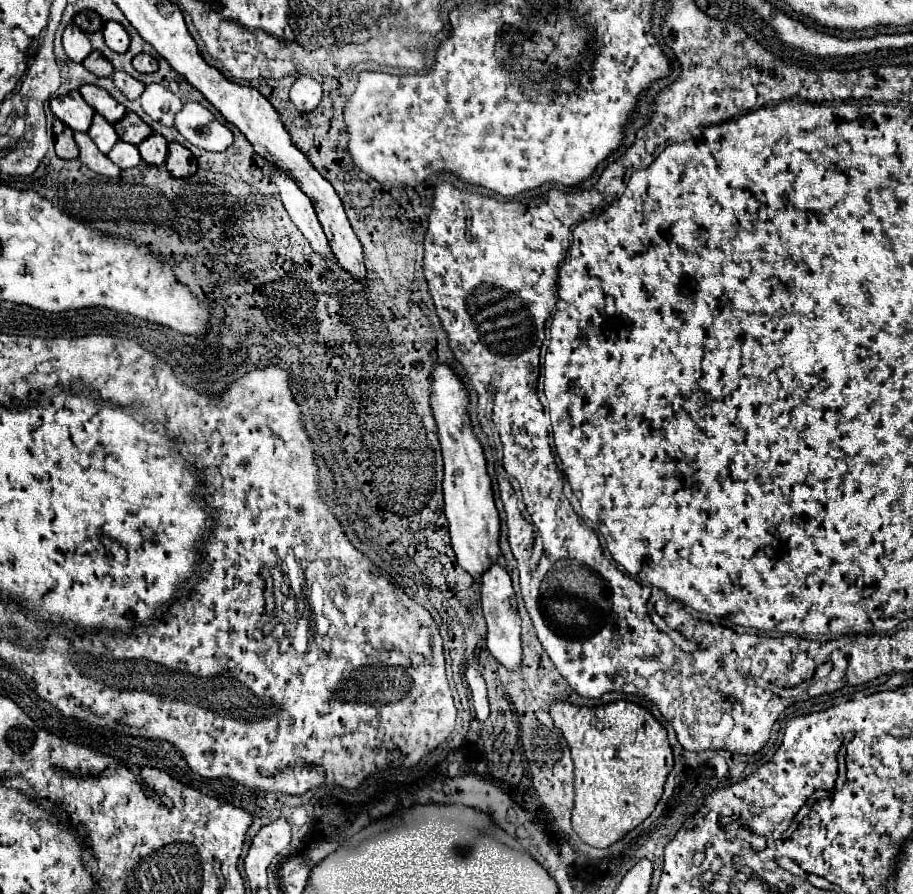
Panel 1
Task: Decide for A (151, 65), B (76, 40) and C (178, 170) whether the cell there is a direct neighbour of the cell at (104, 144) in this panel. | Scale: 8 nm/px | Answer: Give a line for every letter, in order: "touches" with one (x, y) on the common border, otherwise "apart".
A: apart
B: apart
C: apart

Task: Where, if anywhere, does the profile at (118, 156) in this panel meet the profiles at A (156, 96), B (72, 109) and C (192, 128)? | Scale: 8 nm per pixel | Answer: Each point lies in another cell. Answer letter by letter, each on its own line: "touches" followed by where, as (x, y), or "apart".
A: apart
B: apart
C: apart

